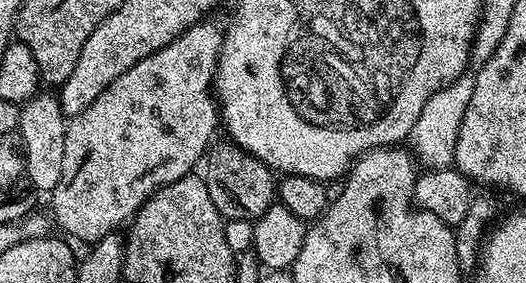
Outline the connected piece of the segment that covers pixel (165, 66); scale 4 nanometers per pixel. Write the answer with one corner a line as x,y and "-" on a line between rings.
208,22
195,23
170,45
126,69
122,77
115,79
83,113
68,123
66,149
62,153
62,177
58,177
58,185
50,192
51,216
65,231
65,236
73,235
84,245
91,245
103,235
113,234
131,220
157,187
178,181
195,168
192,166
199,159
201,162
213,142
216,127
218,131
214,80
220,46
224,44
222,27

